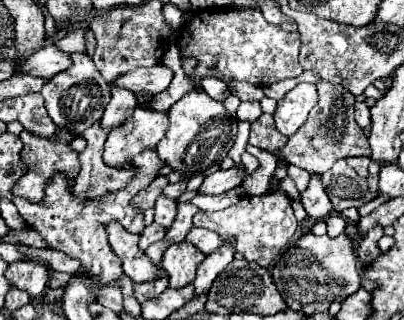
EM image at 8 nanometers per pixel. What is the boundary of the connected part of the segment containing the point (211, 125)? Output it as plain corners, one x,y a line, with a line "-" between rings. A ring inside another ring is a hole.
188,92
176,104
172,104
170,112
170,130
158,142
156,152
160,160
164,160
172,170
182,172
186,178
192,174
210,176
220,170
220,162
226,158
228,148
234,144
236,136
236,120
230,116
222,102
212,100
206,92

